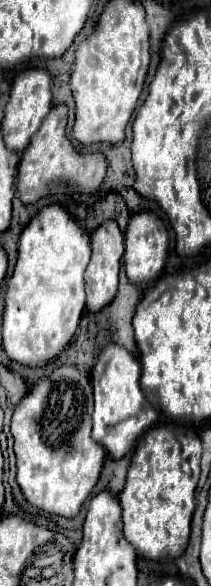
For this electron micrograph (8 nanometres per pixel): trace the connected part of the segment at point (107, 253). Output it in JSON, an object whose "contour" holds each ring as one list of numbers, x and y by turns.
{"contour":[[106,220,92,234,92,258,84,274,86,306,90,312,100,312,116,296,122,254,124,236,114,220]]}

